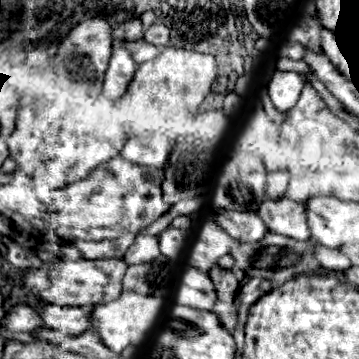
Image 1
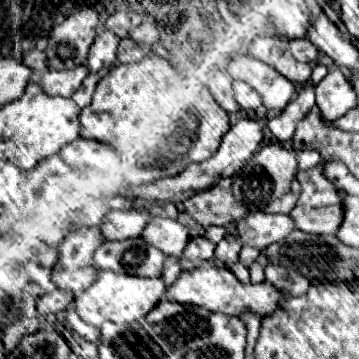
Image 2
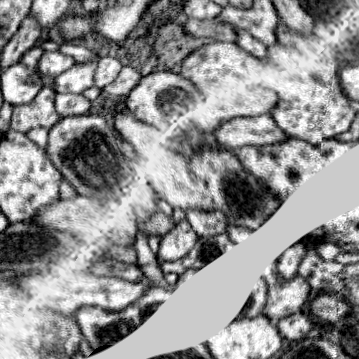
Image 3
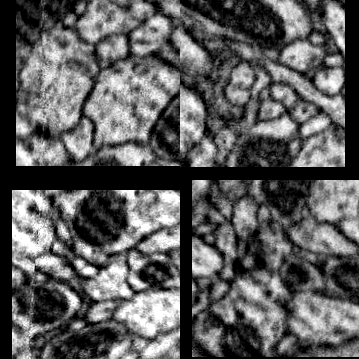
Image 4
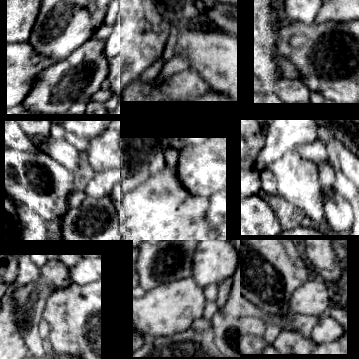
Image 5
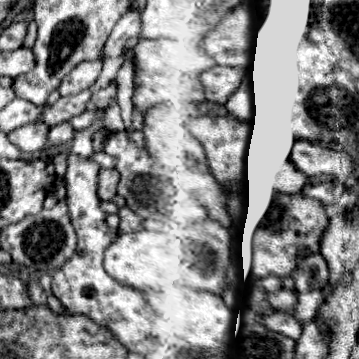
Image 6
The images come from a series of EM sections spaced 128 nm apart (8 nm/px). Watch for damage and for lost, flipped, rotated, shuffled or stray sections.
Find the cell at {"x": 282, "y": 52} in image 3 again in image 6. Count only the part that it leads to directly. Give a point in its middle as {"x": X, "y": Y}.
{"x": 221, "y": 81}

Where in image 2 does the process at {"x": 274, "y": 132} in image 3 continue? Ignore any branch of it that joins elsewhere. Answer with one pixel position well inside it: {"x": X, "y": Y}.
{"x": 82, "y": 152}

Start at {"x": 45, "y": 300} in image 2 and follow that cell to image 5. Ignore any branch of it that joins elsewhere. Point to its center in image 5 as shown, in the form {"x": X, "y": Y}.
{"x": 100, "y": 187}

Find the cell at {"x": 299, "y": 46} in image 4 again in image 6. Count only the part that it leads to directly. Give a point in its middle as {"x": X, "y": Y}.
{"x": 13, "y": 64}

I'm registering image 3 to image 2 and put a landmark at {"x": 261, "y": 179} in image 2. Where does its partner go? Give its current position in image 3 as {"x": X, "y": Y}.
{"x": 100, "y": 158}

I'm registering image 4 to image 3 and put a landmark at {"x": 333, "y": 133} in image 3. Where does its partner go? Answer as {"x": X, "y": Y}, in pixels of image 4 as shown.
{"x": 32, "y": 130}

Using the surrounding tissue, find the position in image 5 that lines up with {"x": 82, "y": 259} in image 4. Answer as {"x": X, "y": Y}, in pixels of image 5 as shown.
{"x": 324, "y": 94}

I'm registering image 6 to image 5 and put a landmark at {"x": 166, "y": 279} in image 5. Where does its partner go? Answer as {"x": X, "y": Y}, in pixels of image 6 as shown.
{"x": 212, "y": 288}

